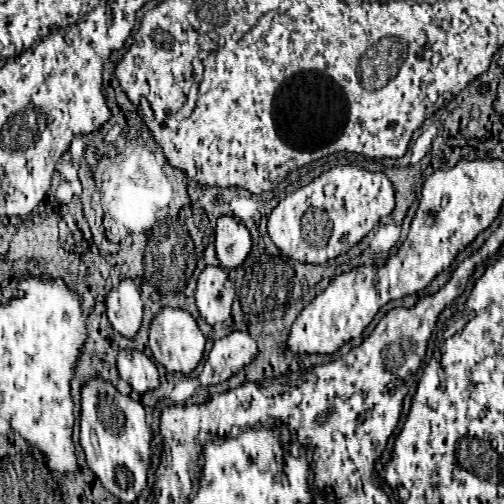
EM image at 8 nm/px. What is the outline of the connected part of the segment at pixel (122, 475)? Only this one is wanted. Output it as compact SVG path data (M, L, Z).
M92 379L82 387L80 443L86 453L86 463L100 483L122 503L134 503L146 487L148 467L142 459L150 457L152 445L152 427L146 421L144 407L118 393L110 383Z

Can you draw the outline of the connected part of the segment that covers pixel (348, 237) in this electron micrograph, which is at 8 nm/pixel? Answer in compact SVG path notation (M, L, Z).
M352 165L334 167L316 177L310 185L290 193L284 201L280 201L272 209L268 217L268 235L274 241L274 245L290 259L310 265L326 265L330 259L344 255L348 249L360 243L380 223L382 217L392 213L392 209L394 209L394 189L384 173L372 173Z

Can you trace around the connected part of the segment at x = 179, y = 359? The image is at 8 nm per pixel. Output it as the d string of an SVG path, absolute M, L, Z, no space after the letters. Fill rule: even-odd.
M164 307L154 317L154 321L150 325L150 349L152 349L152 355L160 365L164 365L172 373L190 375L204 357L204 345L206 345L206 337L198 329L192 315L188 311L184 311L184 309Z

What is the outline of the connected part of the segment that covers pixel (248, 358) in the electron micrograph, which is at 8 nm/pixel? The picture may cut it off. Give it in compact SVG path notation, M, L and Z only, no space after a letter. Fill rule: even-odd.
M234 331L214 341L214 347L200 375L202 387L216 385L230 379L232 375L242 371L246 365L250 365L256 357L258 357L258 345L244 331Z

